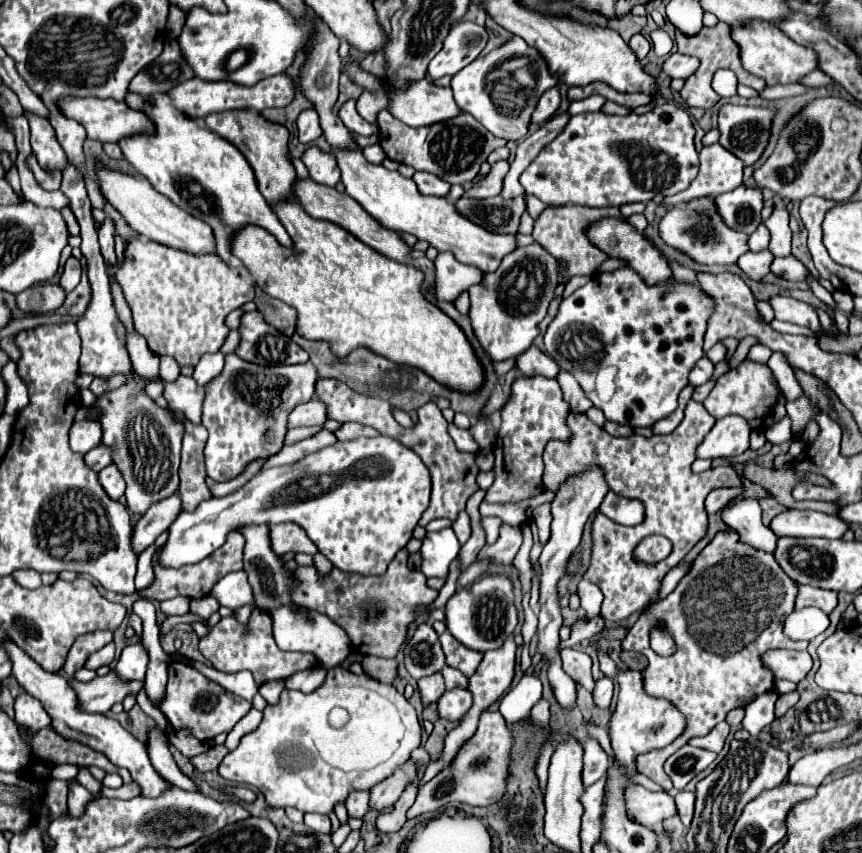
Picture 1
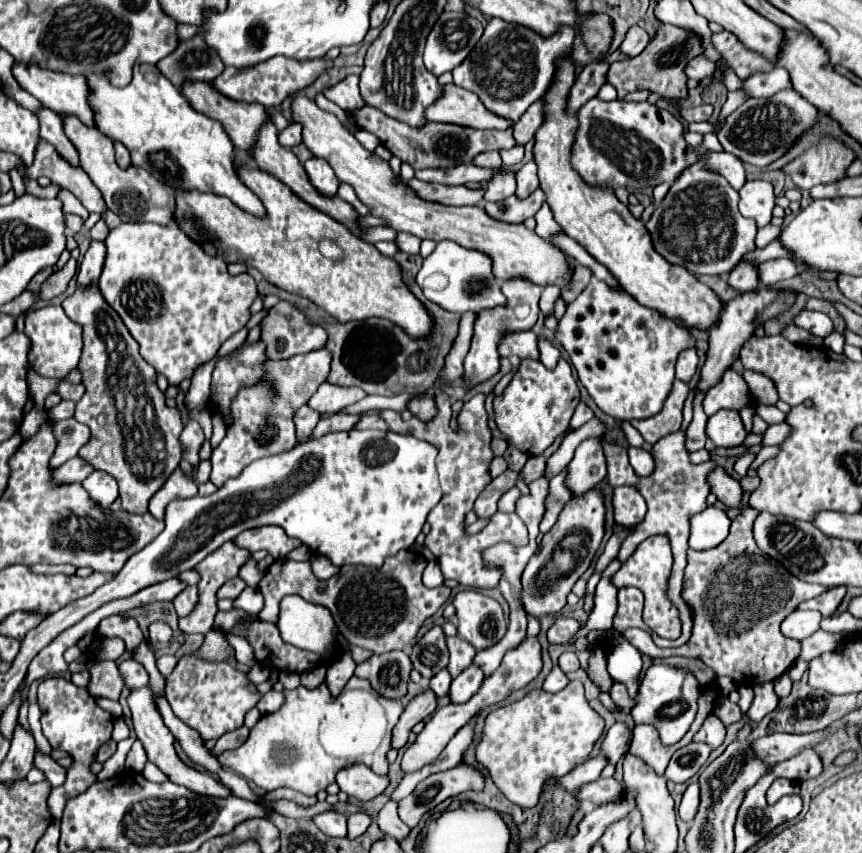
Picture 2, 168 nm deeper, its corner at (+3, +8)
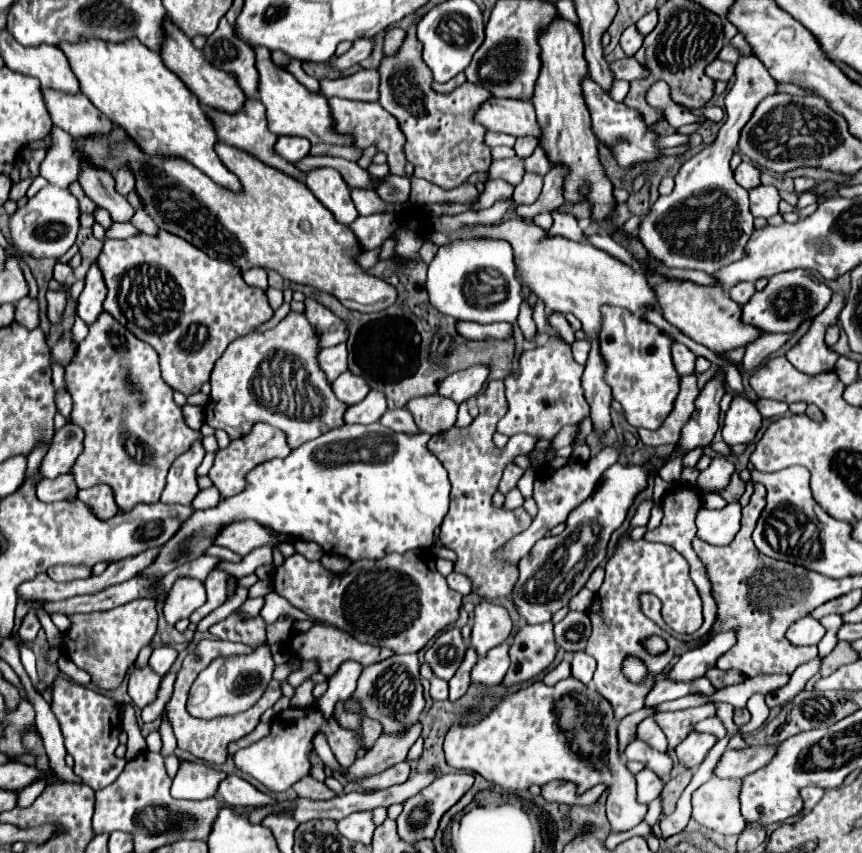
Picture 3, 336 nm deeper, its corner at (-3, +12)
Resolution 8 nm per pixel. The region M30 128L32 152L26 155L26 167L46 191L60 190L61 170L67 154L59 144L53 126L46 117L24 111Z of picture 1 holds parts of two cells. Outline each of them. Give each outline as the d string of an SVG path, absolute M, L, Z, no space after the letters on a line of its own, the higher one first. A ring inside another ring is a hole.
M24 111L30 128L30 144L41 167L62 170L65 166L67 154L59 144L53 126L46 117Z
M30 152L30 154L26 155L26 167L33 173L42 189L46 189L46 191L60 190L61 171L41 167L35 153Z

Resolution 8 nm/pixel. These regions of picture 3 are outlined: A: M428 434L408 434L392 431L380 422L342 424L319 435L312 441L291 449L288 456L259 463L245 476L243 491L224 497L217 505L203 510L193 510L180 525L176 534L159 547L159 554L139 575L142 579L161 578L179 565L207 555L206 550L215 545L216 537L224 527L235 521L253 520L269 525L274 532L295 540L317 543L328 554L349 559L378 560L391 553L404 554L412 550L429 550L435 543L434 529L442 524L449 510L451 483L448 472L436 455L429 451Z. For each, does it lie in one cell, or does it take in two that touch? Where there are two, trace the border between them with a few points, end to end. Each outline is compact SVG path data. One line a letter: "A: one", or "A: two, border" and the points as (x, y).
A: one

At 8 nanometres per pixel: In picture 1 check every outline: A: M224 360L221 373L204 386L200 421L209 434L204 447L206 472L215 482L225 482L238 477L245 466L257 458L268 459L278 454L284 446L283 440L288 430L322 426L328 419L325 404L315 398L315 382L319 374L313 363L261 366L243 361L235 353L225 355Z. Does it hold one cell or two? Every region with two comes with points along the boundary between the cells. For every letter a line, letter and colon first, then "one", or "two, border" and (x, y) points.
A: two, border (314, 398), (307, 402), (300, 402), (286, 416), (285, 426), (288, 429)

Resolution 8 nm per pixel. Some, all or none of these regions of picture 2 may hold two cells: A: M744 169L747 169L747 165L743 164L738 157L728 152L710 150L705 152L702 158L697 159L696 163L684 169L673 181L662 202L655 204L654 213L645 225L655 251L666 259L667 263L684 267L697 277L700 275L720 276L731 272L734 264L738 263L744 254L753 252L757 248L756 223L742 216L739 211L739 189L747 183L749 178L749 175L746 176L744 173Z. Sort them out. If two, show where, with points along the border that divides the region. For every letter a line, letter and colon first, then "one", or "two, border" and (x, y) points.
A: two, border (704, 157), (706, 164), (711, 169), (715, 170), (733, 188), (738, 190)

